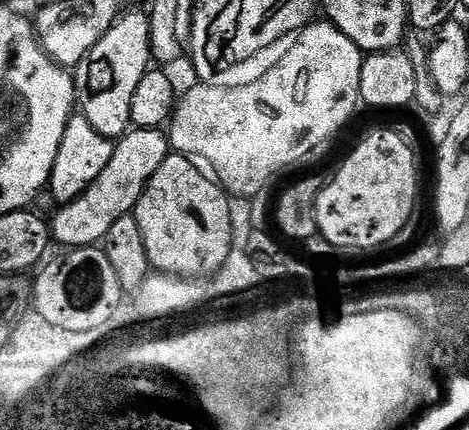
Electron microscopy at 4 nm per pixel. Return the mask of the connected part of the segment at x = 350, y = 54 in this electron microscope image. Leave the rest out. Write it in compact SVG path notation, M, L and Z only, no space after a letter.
M327 19L305 25L296 39L296 46L269 73L249 85L227 89L224 85L212 85L216 83L196 83L200 85L177 100L172 120L166 126L169 146L177 154L203 162L233 197L255 198L255 193L262 192L275 173L298 164L323 141L330 140L355 115L356 105L361 104L360 72L365 54L359 47Z

